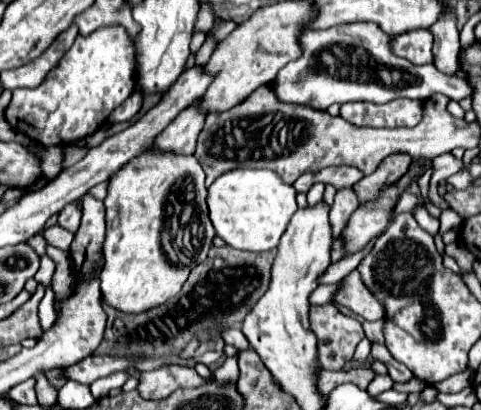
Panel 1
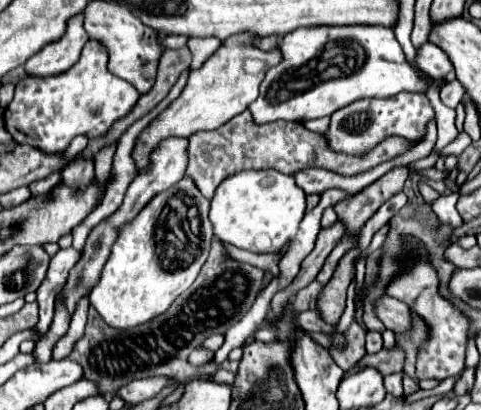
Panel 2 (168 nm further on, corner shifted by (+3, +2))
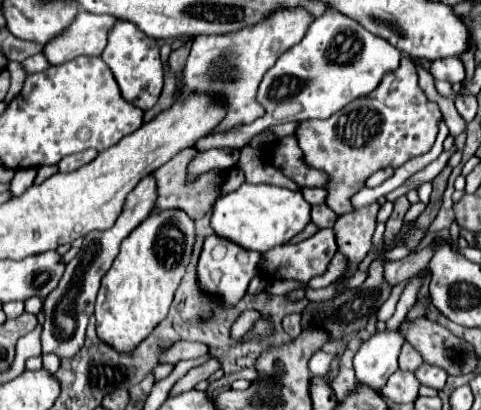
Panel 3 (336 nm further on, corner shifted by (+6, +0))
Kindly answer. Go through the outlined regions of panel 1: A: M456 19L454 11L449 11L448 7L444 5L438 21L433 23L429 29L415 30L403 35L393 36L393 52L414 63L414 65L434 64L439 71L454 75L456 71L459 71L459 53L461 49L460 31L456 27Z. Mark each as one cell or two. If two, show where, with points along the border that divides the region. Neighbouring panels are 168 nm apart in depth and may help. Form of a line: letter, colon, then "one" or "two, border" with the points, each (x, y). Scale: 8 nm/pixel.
A: two, border (429, 29), (432, 36), (431, 50), (434, 57), (433, 63)

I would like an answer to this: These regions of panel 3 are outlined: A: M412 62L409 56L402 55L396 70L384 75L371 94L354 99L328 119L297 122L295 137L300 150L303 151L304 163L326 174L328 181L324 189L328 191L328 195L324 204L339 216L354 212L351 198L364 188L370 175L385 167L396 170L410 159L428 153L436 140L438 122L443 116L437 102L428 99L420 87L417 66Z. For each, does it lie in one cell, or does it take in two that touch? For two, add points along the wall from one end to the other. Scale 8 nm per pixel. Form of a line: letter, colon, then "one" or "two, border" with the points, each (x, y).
A: one

